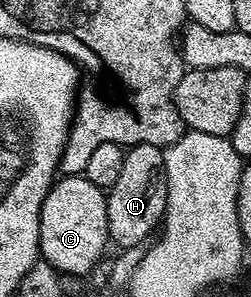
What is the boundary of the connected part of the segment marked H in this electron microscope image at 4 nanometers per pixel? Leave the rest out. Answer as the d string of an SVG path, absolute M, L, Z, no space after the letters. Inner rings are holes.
M139 144L125 150L119 180L107 192L107 228L112 245L117 248L139 246L149 233L162 225L167 204L167 176L162 147Z

